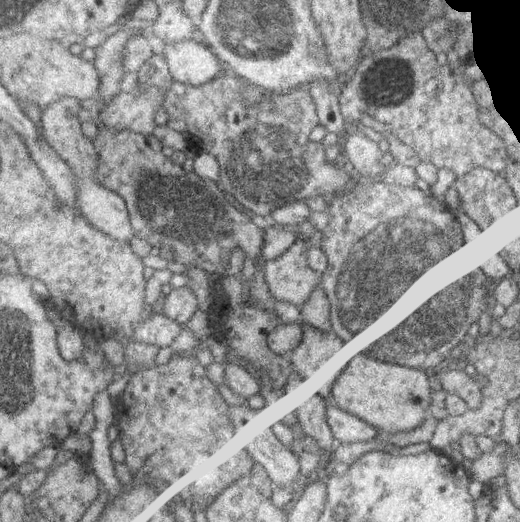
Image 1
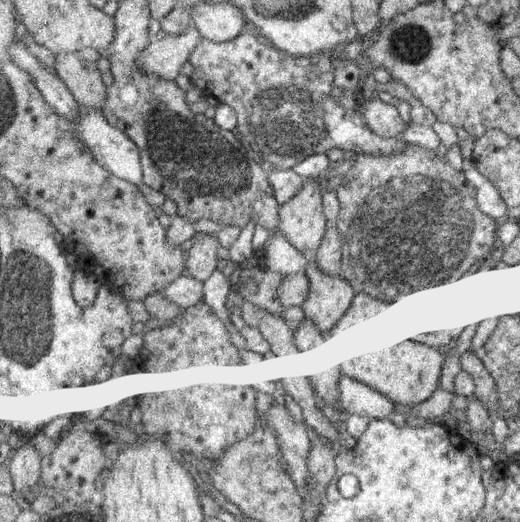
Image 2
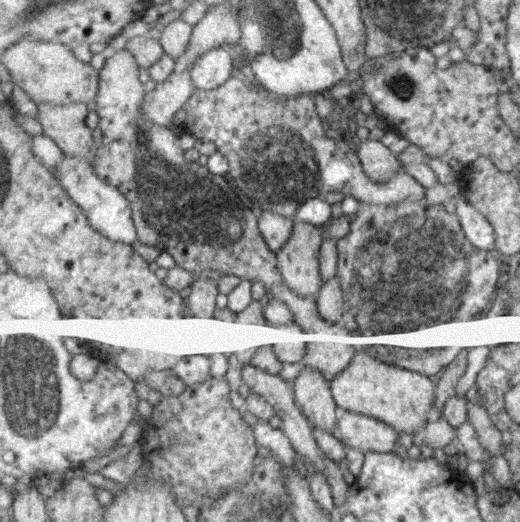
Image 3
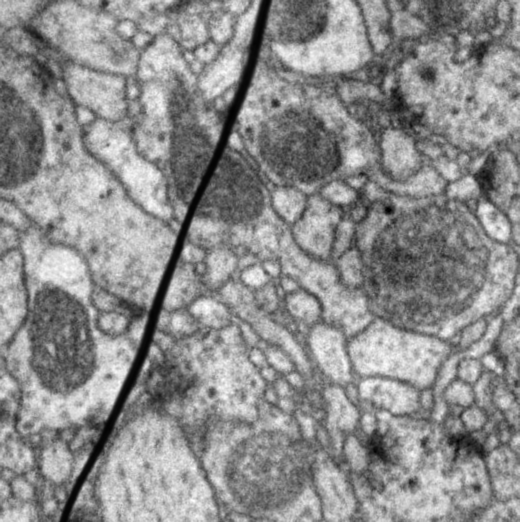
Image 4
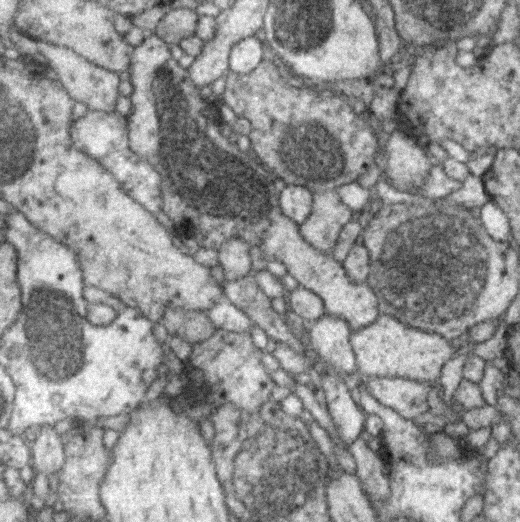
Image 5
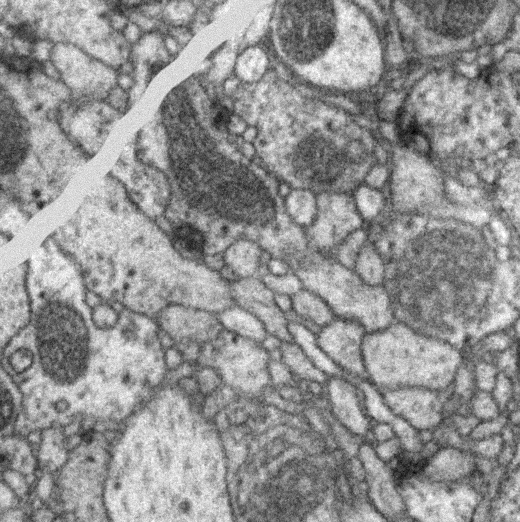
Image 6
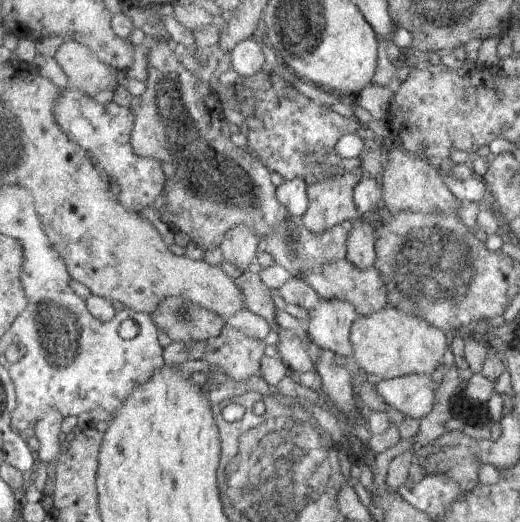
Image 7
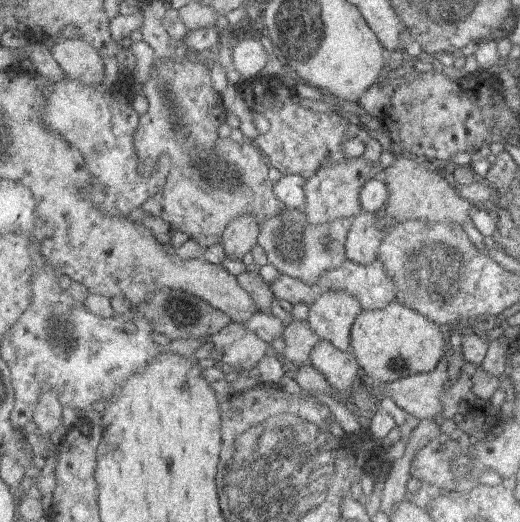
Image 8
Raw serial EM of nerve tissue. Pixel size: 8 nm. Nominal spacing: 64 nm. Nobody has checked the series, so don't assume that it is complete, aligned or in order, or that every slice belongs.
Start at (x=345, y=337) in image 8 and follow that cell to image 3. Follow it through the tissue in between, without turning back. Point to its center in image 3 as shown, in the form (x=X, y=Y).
(x=315, y=397)

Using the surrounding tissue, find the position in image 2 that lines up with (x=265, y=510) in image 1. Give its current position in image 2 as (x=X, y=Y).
(x=273, y=479)

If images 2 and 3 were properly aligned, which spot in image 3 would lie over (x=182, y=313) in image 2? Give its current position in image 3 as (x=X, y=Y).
(x=183, y=392)

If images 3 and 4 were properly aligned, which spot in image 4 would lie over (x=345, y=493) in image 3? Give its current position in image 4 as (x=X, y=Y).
(x=357, y=455)

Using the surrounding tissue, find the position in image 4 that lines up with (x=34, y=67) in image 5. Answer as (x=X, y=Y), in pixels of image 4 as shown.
(x=37, y=68)

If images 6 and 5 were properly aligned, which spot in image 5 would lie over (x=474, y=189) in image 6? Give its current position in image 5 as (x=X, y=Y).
(x=465, y=180)

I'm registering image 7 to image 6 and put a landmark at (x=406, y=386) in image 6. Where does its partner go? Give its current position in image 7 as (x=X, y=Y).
(x=396, y=375)

